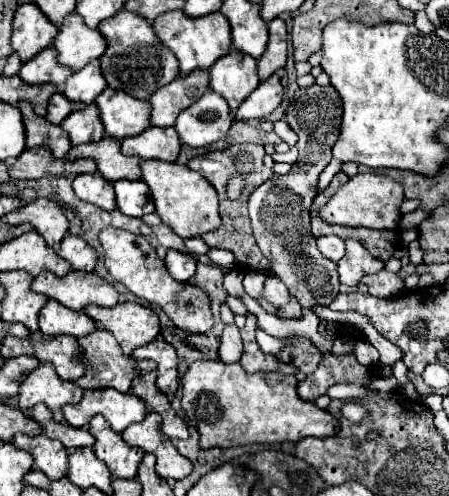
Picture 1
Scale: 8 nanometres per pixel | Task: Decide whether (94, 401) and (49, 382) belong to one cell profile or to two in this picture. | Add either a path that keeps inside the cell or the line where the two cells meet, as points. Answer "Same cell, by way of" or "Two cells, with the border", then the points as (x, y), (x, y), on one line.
Two cells, with the border (65, 421), (62, 408), (68, 404), (77, 404), (82, 399), (83, 391)

